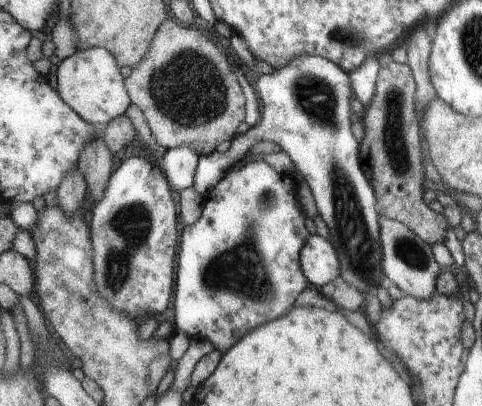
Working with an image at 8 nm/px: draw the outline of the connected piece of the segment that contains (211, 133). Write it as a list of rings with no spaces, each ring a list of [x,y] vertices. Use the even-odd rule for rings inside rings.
[[[169,16],[159,27],[149,51],[125,78],[131,102],[136,104],[148,120],[153,139],[166,149],[188,145],[199,155],[209,155],[224,141],[234,140],[240,122],[245,120],[245,94],[234,72],[231,58],[194,26],[177,24]]]

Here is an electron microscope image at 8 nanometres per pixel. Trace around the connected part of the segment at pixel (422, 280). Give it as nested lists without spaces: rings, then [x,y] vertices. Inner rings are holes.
[[[379,217],[379,239],[382,247],[383,276],[388,276],[402,294],[425,299],[436,294],[436,279],[440,274],[441,265],[434,259],[432,245],[415,235],[410,228],[400,221]]]

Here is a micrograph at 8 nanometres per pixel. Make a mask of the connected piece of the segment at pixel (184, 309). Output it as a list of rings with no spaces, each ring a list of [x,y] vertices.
[[[266,161],[230,169],[205,197],[200,218],[184,227],[174,288],[174,333],[186,332],[188,338],[209,340],[224,354],[251,330],[294,307],[309,282],[300,260],[300,251],[311,234],[306,228],[305,214],[292,176],[276,172]]]

